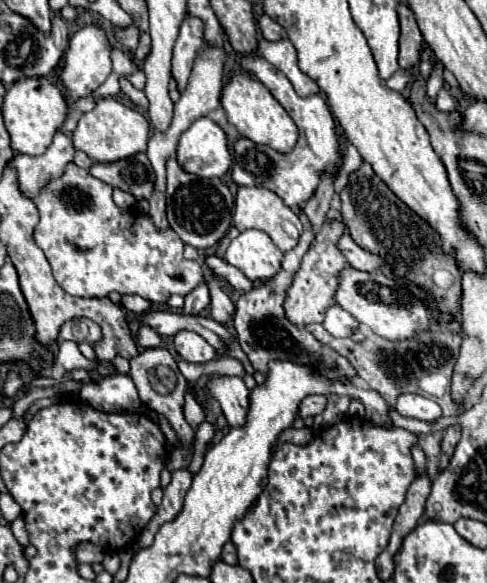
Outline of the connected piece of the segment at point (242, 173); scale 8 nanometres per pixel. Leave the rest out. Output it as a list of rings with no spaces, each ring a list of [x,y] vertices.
[[[254,53],[244,55],[240,65],[244,71],[254,75],[274,95],[274,99],[286,109],[286,113],[290,113],[290,117],[294,117],[294,123],[300,129],[300,137],[298,137],[294,151],[288,155],[272,151],[270,147],[264,147],[264,145],[256,145],[244,137],[236,139],[234,141],[232,181],[238,187],[242,187],[242,185],[266,187],[266,189],[274,191],[290,209],[296,211],[296,207],[304,205],[312,197],[312,191],[316,191],[316,187],[320,183],[320,173],[330,171],[332,167],[342,163],[338,157],[338,147],[336,147],[338,133],[334,127],[334,117],[322,95],[300,97],[294,91],[292,83],[286,79],[286,75],[282,75],[276,67],[272,67],[262,55],[254,55]]]

